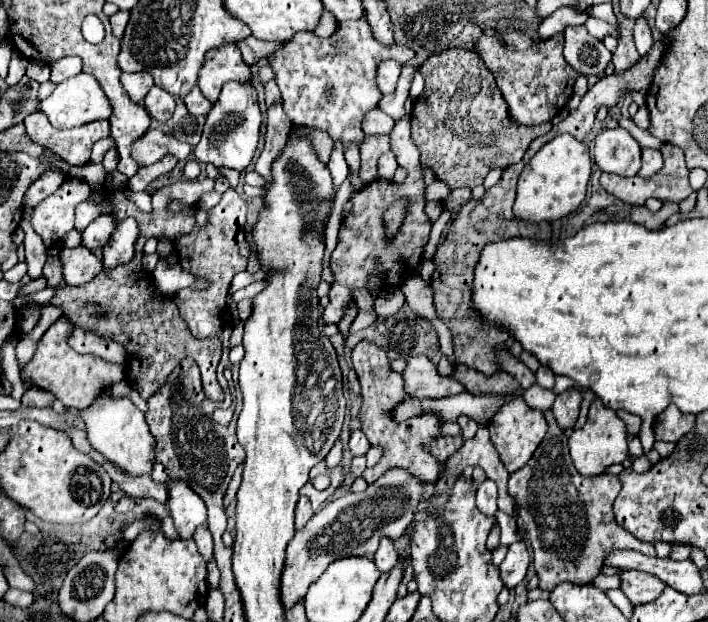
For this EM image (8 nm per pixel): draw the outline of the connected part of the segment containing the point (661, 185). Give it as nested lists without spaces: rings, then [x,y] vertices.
[[[662,144],[662,156],[664,156],[664,166],[652,178],[640,178],[640,176],[622,178],[622,176],[604,172],[602,178],[600,178],[600,184],[608,194],[616,196],[618,200],[622,200],[626,204],[634,204],[634,206],[642,206],[648,198],[658,198],[662,202],[682,202],[692,194],[692,188],[690,188],[690,182],[688,182],[690,170],[686,168],[686,164],[682,160],[682,150],[674,144]]]

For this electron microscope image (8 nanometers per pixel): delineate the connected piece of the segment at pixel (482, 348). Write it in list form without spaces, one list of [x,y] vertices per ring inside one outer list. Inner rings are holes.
[[[528,160],[508,166],[502,172],[502,178],[498,180],[498,184],[492,186],[490,190],[486,190],[486,194],[480,202],[470,200],[460,208],[460,212],[456,214],[456,218],[446,234],[444,244],[438,246],[438,250],[432,258],[436,270],[432,274],[430,288],[434,292],[436,314],[446,322],[446,326],[452,332],[454,354],[456,354],[458,362],[482,372],[484,376],[492,376],[492,374],[500,372],[498,358],[494,356],[494,346],[502,340],[508,340],[508,334],[494,328],[492,324],[484,324],[476,316],[476,312],[472,312],[472,308],[470,308],[472,266],[476,266],[476,260],[478,260],[484,244],[490,244],[490,242],[498,242],[498,240],[506,240],[506,238],[514,238],[514,236],[522,236],[522,234],[530,236],[534,240],[550,242],[550,224],[548,222],[526,224],[526,222],[520,222],[512,214],[512,204],[516,198],[516,182],[518,182],[518,176],[520,176],[522,168],[526,166],[526,162]],[[496,220],[498,220],[498,226],[496,226]]]

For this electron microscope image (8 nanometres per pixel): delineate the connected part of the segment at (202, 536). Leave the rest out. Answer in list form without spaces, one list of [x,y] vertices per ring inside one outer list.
[[[202,524],[196,528],[194,532],[194,540],[198,544],[198,550],[200,554],[204,556],[204,560],[208,562],[214,554],[212,554],[212,536],[210,536],[210,530],[208,530],[208,524]]]

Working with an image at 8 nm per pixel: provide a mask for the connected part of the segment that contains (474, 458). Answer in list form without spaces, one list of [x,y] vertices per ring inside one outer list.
[[[478,428],[478,434],[472,438],[472,440],[466,440],[464,442],[464,448],[460,448],[460,452],[456,452],[456,456],[452,456],[452,460],[448,460],[445,466],[444,474],[442,477],[434,484],[435,486],[435,496],[433,496],[429,501],[429,510],[430,512],[436,512],[436,509],[441,508],[448,500],[448,492],[451,492],[452,486],[456,483],[458,476],[463,473],[466,466],[480,466],[486,476],[490,480],[494,480],[498,484],[498,508],[510,516],[514,516],[514,506],[512,506],[512,498],[508,496],[508,472],[506,468],[502,466],[492,442],[490,442],[490,436],[488,436],[488,428]]]

